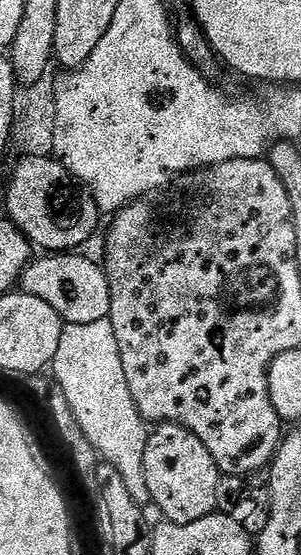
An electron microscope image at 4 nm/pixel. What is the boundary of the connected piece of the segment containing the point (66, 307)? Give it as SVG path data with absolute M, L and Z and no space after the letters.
M50 253L42 258L46 259L35 258L24 269L21 290L32 297L40 297L40 301L48 301L67 324L109 319L112 293L105 270L99 264L97 267L82 253Z

